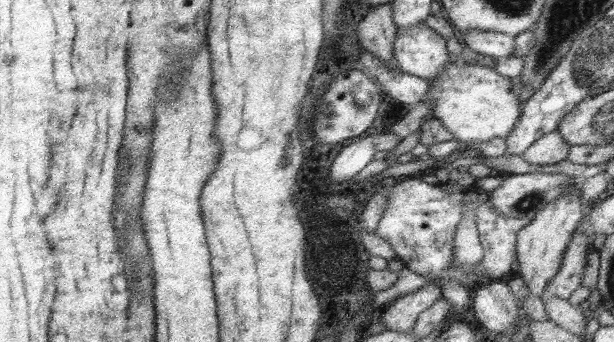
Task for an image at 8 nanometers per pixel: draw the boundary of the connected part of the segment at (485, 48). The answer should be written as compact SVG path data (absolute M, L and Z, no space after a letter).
M480 29L462 31L464 42L468 48L480 54L491 56L494 60L502 60L511 56L515 49L515 39L503 32L490 32Z

